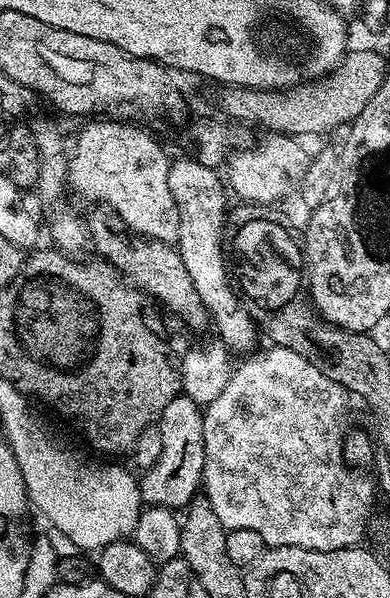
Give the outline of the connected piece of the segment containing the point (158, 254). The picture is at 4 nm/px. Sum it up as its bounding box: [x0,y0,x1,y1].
[89,224,209,332]

